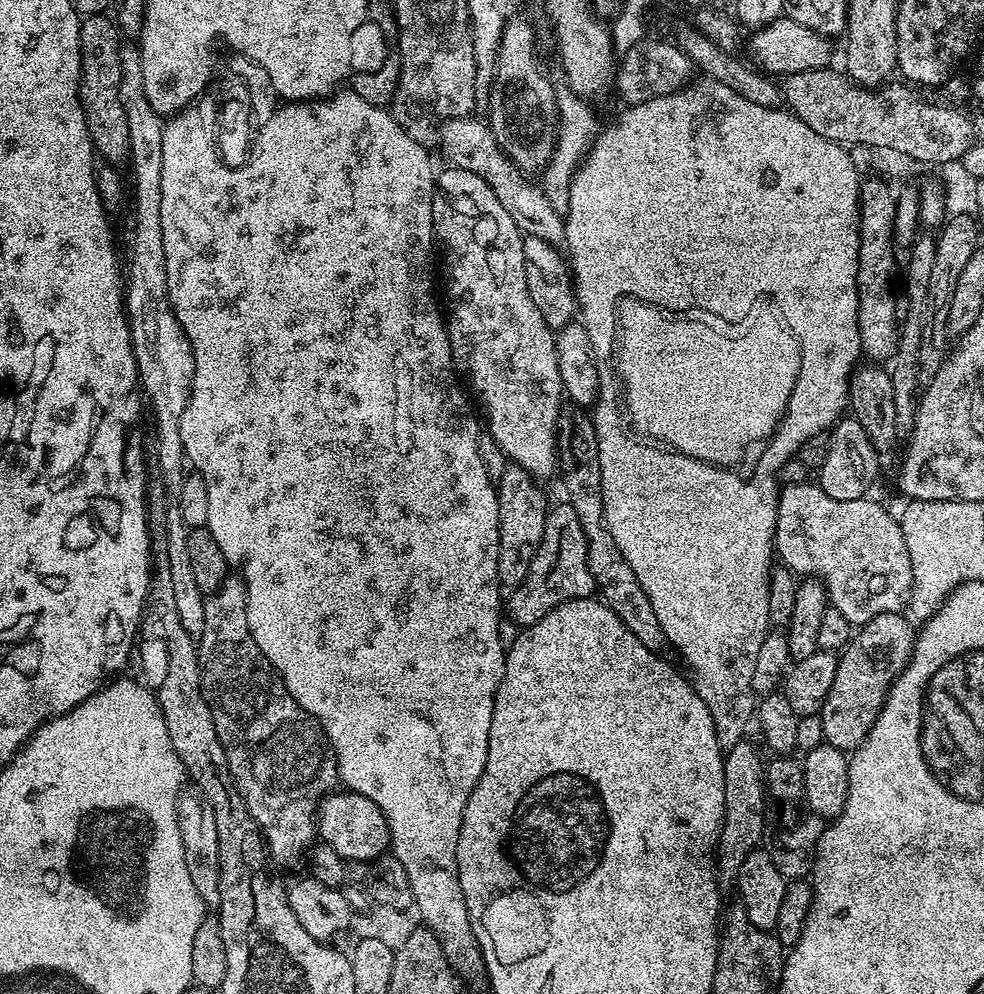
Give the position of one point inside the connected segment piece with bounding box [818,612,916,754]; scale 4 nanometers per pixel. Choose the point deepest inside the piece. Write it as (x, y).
(866, 668)

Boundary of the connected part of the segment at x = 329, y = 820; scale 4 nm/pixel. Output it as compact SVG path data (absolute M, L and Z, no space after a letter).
M333 790L320 801L316 810L316 831L319 839L329 844L345 862L373 862L390 848L388 819L362 794L351 790Z

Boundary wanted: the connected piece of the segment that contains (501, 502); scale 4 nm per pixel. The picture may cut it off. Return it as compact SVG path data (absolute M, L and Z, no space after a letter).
M508 466L496 484L498 498L498 574L501 585L513 589L526 578L530 564L538 554L542 542L542 530L546 526L546 514L550 500L544 497L541 481L531 476L524 468Z

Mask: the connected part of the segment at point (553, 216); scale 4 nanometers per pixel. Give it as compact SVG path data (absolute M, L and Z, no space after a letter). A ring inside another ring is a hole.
M459 116L457 119L445 120L441 125L438 133L438 149L440 148L447 165L451 167L470 170L471 173L478 174L485 182L494 190L495 197L501 203L502 208L510 214L514 220L514 224L518 226L521 233L531 239L544 240L550 242L556 247L563 247L565 242L565 226L561 213L554 210L550 200L546 198L546 194L541 185L532 184L531 180L511 159L509 159L501 146L497 144L492 131L488 128L485 121L476 120L474 116Z

